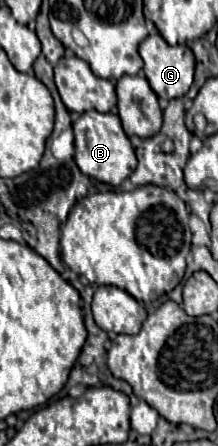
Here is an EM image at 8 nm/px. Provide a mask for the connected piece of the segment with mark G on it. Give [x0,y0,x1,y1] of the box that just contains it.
[140,32,194,98]

